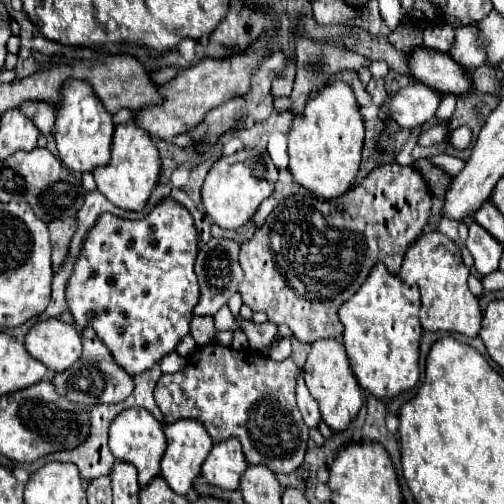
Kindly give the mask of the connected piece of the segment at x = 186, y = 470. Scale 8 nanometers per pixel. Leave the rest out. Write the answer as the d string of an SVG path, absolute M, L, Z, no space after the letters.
M185 418L185 420L165 426L165 436L167 436L167 450L161 458L161 476L165 478L165 482L175 494L187 494L195 476L201 472L203 460L213 448L213 440L209 438L203 422L195 418Z

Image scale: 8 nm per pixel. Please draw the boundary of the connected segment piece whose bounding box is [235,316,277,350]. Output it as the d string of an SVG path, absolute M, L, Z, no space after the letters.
M235 316L239 322L239 330L245 332L250 348L253 350L263 350L263 346L271 344L271 340L277 334L277 326L271 322L265 324L255 324L251 320L243 320L241 316Z

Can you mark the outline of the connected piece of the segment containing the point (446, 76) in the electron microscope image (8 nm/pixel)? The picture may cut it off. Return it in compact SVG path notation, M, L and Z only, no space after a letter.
M413 48L405 54L409 74L415 82L431 86L441 94L465 94L471 88L471 80L467 78L465 70L451 62L449 54L427 50L427 48Z

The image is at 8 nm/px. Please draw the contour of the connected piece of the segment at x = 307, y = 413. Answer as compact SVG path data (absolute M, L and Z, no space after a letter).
M299 368L299 376L297 376L297 404L299 404L299 410L303 414L303 422L309 426L309 428L317 428L317 424L321 422L321 414L319 414L319 408L317 408L317 402L313 400L313 396L309 394L307 390L307 384L305 384L305 370Z

